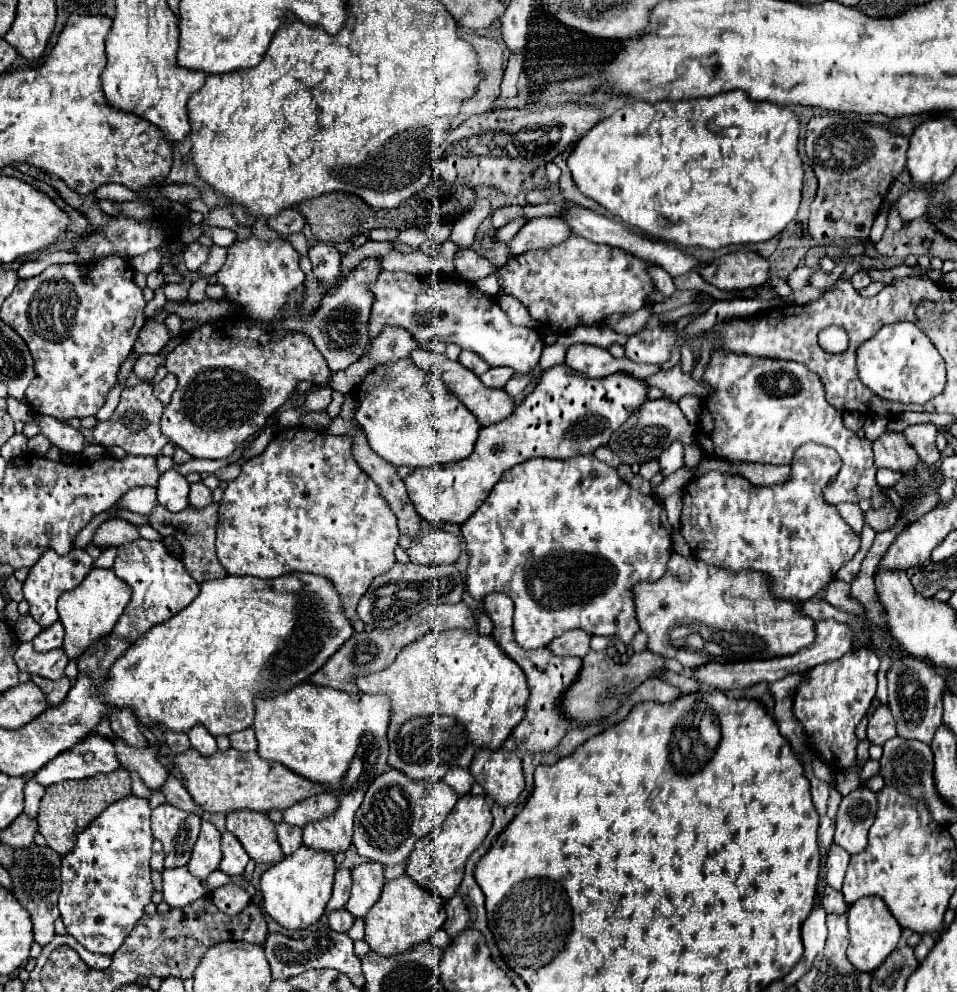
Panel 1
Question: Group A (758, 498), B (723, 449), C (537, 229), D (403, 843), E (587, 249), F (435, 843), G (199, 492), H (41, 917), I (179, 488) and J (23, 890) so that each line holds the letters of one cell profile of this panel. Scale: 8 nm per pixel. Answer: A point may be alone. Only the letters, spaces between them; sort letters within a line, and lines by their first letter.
A
B
C
D
E
F
G
H J
I

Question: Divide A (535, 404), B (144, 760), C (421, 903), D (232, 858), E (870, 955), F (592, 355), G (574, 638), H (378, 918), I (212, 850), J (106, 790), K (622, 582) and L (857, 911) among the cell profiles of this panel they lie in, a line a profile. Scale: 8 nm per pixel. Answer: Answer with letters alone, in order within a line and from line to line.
A
B
C H
D
E L
F
G
I
J
K

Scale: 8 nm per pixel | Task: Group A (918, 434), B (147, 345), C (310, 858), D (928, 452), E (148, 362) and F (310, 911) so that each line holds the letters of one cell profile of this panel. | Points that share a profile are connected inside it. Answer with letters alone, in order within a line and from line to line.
A D
B
C F
E

